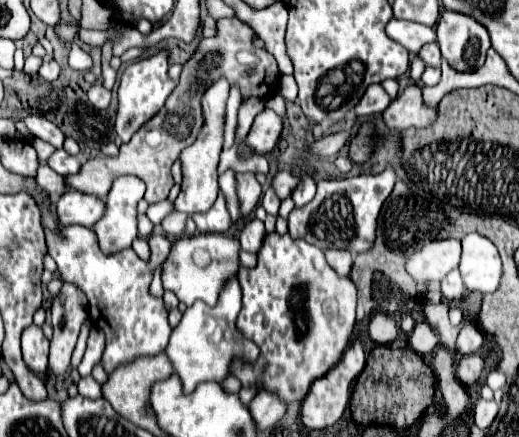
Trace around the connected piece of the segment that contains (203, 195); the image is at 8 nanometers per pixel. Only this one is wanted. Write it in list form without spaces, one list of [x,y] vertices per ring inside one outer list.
[[[219,80],[213,84],[205,96],[203,96],[203,116],[205,116],[205,126],[201,128],[201,134],[197,140],[181,152],[181,162],[183,162],[183,184],[181,184],[181,194],[175,200],[175,208],[179,212],[187,214],[197,214],[197,212],[207,212],[219,192],[217,186],[217,162],[221,154],[221,144],[223,144],[223,122],[225,122],[225,102],[229,96],[229,84]]]

